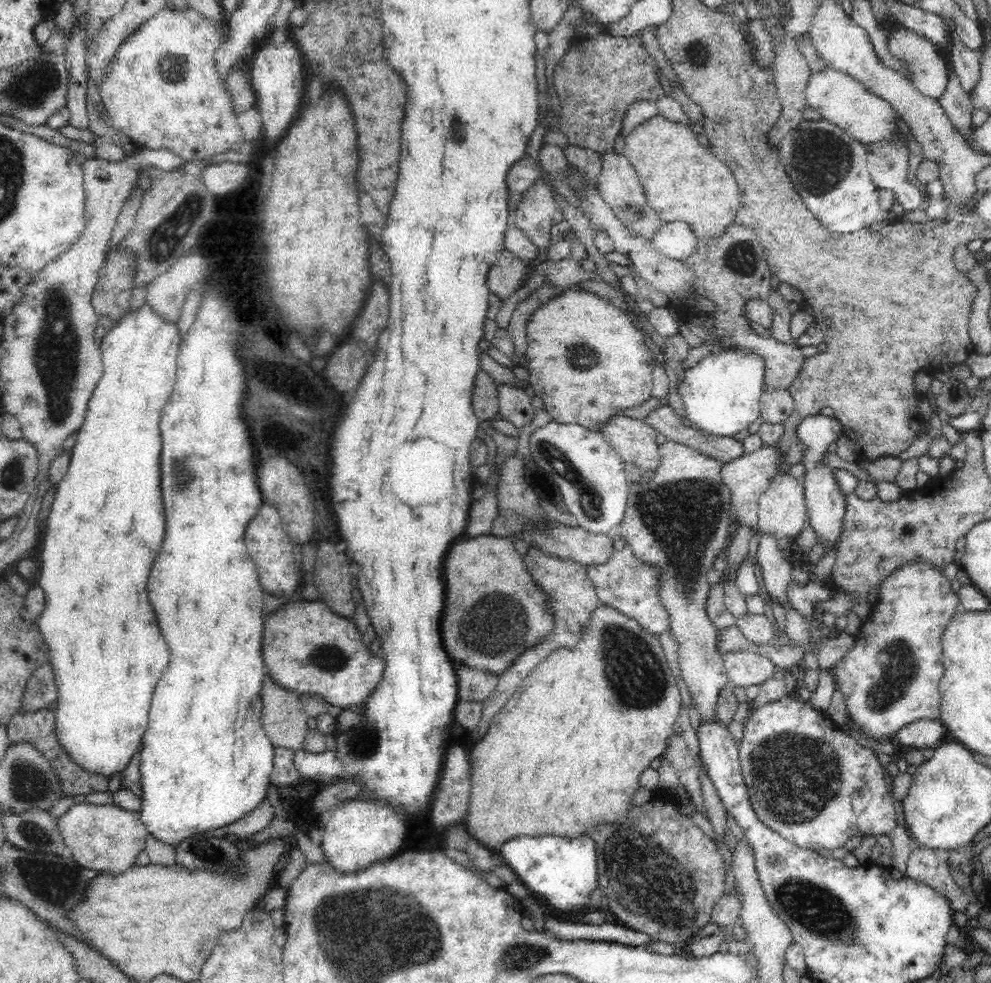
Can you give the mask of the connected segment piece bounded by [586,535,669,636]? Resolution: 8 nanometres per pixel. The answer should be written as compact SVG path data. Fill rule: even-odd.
M613 535L612 556L606 564L590 565L586 568L588 578L602 603L636 620L645 631L656 636L664 630L669 631L669 614L665 611L659 595L660 572L655 567L636 560L629 544L621 536Z

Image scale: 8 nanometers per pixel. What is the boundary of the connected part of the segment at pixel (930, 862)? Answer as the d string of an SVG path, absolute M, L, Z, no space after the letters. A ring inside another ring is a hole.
M913 847L908 855L906 877L924 883L934 890L941 892L950 902L953 913L965 913L971 902L965 892L956 885L946 862L941 862L932 849Z

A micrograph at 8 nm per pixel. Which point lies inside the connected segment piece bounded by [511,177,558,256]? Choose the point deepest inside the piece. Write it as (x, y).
(534, 214)

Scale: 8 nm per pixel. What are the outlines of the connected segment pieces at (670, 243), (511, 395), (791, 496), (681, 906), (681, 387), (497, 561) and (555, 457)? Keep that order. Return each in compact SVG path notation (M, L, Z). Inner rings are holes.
M674 221L658 227L651 241L661 255L682 260L694 252L697 238L688 224Z
M502 383L497 385L497 391L499 413L503 419L508 420L518 430L528 425L536 412L531 397L524 389Z
M789 473L774 476L769 488L760 496L758 516L758 526L764 535L771 534L777 540L798 536L808 518L802 484Z
M654 795L651 801L648 801L643 805L630 806L627 820L624 824L616 823L604 823L595 826L587 833L592 837L592 840L596 843L596 856L597 856L597 879L599 888L602 890L604 896L604 909L607 911L611 920L618 924L624 925L631 930L637 932L646 932L652 941L660 943L668 943L675 945L677 948L688 946L692 944L696 939L692 939L692 936L696 936L696 932L700 928L712 923L712 912L714 912L714 906L724 896L724 882L726 882L726 869L724 868L724 858L718 851L716 842L708 837L693 821L689 815L682 815L678 809L680 807L672 801L668 801L665 798L658 798Z
M730 348L706 355L694 367L685 370L684 379L677 387L686 410L686 417L697 430L708 435L734 437L742 430L747 430L761 416L760 397L766 388L764 373L764 359L751 350Z
M480 535L472 537L472 540L460 542L449 550L443 563L446 608L440 620L444 649L456 669L466 666L478 671L489 671L496 675L506 672L520 654L540 644L544 638L552 634L554 615L548 611L548 595L534 583L532 575L528 573L527 566L525 566L523 556L514 549L512 537Z
M552 421L532 434L529 447L534 462L560 487L577 526L586 532L613 534L625 513L630 482L624 473L626 464L601 432Z

